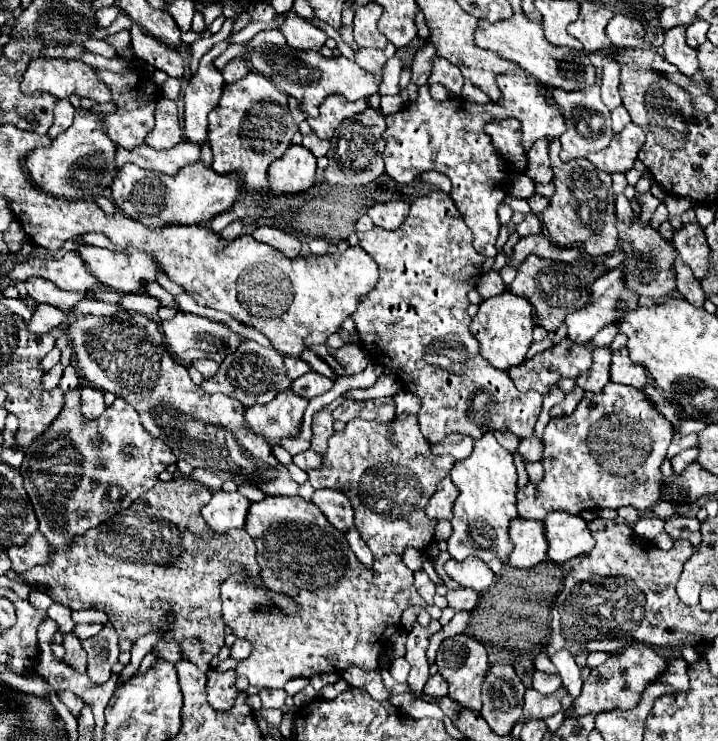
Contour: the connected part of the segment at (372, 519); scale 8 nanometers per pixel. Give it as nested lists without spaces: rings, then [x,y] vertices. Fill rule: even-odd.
[[[400,414],[394,418],[394,422],[390,422],[390,426],[360,418],[348,422],[342,432],[334,432],[330,436],[322,466],[318,470],[306,470],[306,474],[314,488],[336,488],[350,498],[354,508],[354,524],[358,526],[362,540],[368,544],[374,558],[382,558],[390,552],[402,554],[406,546],[426,550],[432,544],[436,522],[426,518],[424,506],[434,494],[438,482],[450,474],[452,466],[454,458],[450,458],[450,454],[430,454],[430,444],[424,440],[416,416]]]

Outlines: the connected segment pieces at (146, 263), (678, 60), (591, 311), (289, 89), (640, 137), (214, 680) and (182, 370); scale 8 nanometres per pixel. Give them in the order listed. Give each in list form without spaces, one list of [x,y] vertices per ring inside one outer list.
[[[78,238],[78,246],[74,248],[74,252],[78,252],[82,262],[86,262],[86,268],[90,270],[90,274],[94,274],[104,286],[108,286],[120,294],[142,292],[144,290],[142,282],[144,280],[156,280],[158,272],[162,270],[150,254],[146,254],[142,250],[134,250],[134,248],[126,248],[126,252],[120,254],[120,252],[110,252],[110,250],[104,250],[98,246],[90,246],[82,238]]]
[[[674,26],[664,32],[664,58],[674,64],[682,74],[692,76],[698,72],[698,60],[696,60],[696,50],[686,44],[684,36],[684,26]]]
[[[622,266],[600,276],[588,300],[588,306],[566,316],[566,330],[570,342],[590,342],[600,328],[616,322],[618,302],[626,302],[630,310],[638,308],[638,294],[626,290],[622,282]]]
[[[280,30],[260,32],[246,46],[248,46],[246,60],[250,62],[252,70],[260,72],[262,76],[268,76],[268,78],[274,76],[274,84],[280,86],[280,90],[286,92],[288,96],[300,100],[304,104],[304,110],[308,116],[316,116],[318,106],[330,94],[342,94],[350,102],[354,102],[354,100],[370,98],[372,94],[376,94],[378,86],[382,82],[382,72],[370,74],[368,70],[362,70],[354,60],[348,60],[344,56],[324,58],[320,52],[290,50],[286,46],[284,34]]]
[[[628,124],[622,132],[614,134],[612,142],[596,152],[596,154],[586,154],[586,158],[602,172],[614,174],[614,172],[628,172],[636,158],[638,158],[638,150],[644,144],[646,134],[642,134],[642,130],[636,124]]]
[[[210,672],[208,674],[208,702],[216,710],[232,710],[234,698],[238,696],[238,690],[234,686],[236,672]]]
[[[122,312],[114,318],[106,316],[80,316],[70,328],[66,328],[66,334],[72,342],[72,348],[76,350],[76,368],[84,372],[86,380],[92,382],[96,388],[116,394],[118,398],[124,398],[134,406],[134,410],[140,416],[142,426],[154,436],[166,442],[170,446],[172,454],[176,458],[184,458],[194,468],[204,468],[216,474],[220,480],[234,478],[246,478],[252,482],[258,490],[262,490],[266,496],[292,496],[298,494],[298,484],[290,478],[286,466],[282,466],[266,438],[258,438],[246,426],[244,420],[244,406],[242,402],[228,398],[224,394],[206,394],[202,392],[188,376],[188,370],[184,364],[180,364],[166,348],[166,342],[162,338],[162,332],[158,324],[140,314],[140,312]]]

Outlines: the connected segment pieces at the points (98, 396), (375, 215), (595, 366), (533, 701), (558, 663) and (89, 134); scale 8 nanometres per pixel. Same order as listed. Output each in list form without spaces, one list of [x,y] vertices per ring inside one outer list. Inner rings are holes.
[[[82,386],[82,414],[88,420],[98,418],[104,412],[104,396],[100,390],[90,388],[90,386]]]
[[[392,200],[386,204],[374,204],[368,210],[368,216],[376,226],[382,226],[384,230],[398,230],[398,226],[402,226],[402,222],[406,220],[408,210],[408,200]]]
[[[596,348],[594,350],[594,362],[586,374],[580,374],[576,378],[576,384],[582,390],[600,392],[610,382],[610,350],[608,348]]]
[[[558,688],[558,692],[554,692],[550,696],[542,696],[536,690],[526,690],[524,706],[522,706],[522,720],[518,720],[516,724],[524,722],[524,720],[548,718],[548,716],[556,714],[558,710],[562,710],[562,698],[564,696],[568,696],[568,694],[562,688]]]
[[[560,650],[558,654],[552,656],[552,662],[554,666],[558,668],[560,672],[560,678],[562,678],[562,688],[572,696],[572,698],[578,698],[580,690],[582,690],[582,678],[580,678],[580,668],[576,666],[572,654],[568,650]]]
[[[80,110],[76,112],[74,124],[58,138],[54,138],[50,146],[36,148],[34,152],[26,154],[24,170],[38,188],[42,188],[52,196],[60,196],[66,200],[96,200],[96,196],[106,194],[116,174],[114,154],[116,154],[116,144],[102,132],[102,116],[86,114]],[[108,162],[110,162],[110,172],[106,168]]]

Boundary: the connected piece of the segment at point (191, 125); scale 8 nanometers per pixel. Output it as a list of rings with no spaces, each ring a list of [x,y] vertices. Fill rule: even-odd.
[[[218,42],[208,54],[202,56],[198,74],[190,78],[184,90],[184,134],[190,142],[202,142],[208,134],[208,114],[220,102],[224,78],[214,66],[214,58],[228,48],[226,42]]]

